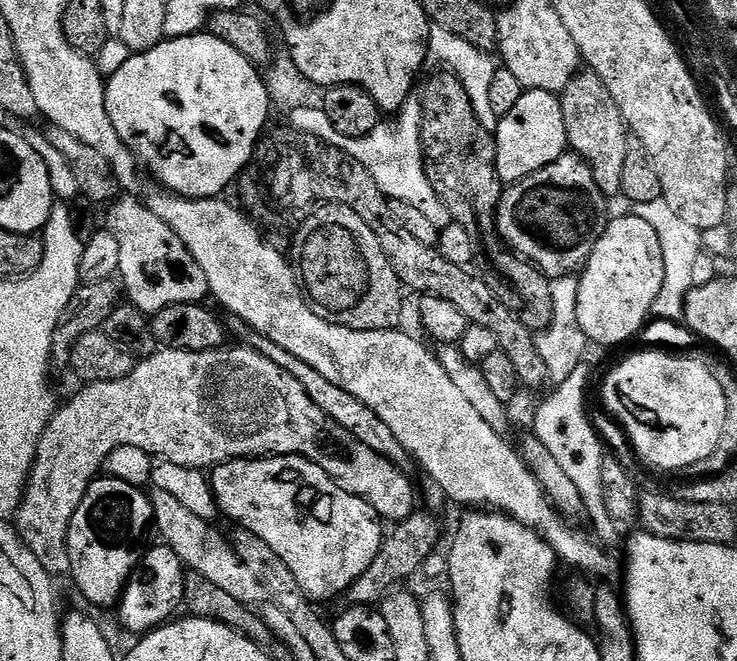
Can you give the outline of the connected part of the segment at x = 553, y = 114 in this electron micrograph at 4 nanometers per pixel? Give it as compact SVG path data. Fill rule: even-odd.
M527 89L518 98L510 114L499 117L494 129L496 142L496 173L505 185L517 184L530 174L550 166L568 148L566 118L562 116L562 106L557 93L546 90Z

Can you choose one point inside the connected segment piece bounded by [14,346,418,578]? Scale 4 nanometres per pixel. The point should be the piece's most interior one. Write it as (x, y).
(198, 409)

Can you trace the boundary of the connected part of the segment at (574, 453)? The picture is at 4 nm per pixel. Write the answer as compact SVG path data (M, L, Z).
M577 370L568 378L558 384L558 389L553 396L548 396L536 408L536 417L532 420L531 431L549 448L550 454L562 466L563 472L578 486L578 494L582 494L586 520L592 523L596 531L595 539L605 550L623 549L626 544L625 533L614 526L614 518L606 510L604 498L604 479L602 466L606 449L600 445L592 424L588 421L588 412L584 409L584 376L583 371Z

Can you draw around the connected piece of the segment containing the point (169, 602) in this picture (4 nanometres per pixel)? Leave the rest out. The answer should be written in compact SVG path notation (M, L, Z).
M151 548L143 553L142 566L137 567L124 585L124 592L118 601L120 620L124 623L125 630L136 632L135 634L147 634L152 629L169 623L177 615L176 607L179 609L184 603L185 565L180 563L172 548Z

